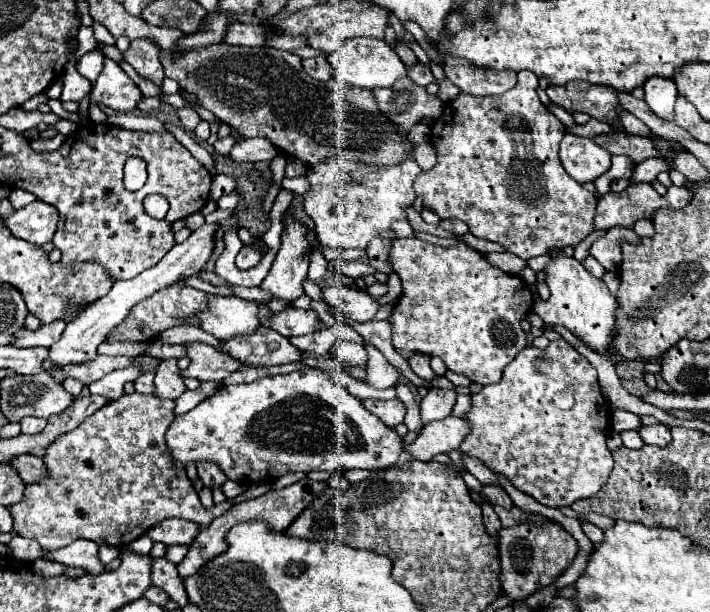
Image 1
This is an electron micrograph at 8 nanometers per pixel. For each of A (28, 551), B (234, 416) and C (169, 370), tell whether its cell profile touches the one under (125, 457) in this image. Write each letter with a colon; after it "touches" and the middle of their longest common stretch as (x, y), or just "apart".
A: touches (33, 540)
B: touches (167, 445)
C: touches (163, 398)

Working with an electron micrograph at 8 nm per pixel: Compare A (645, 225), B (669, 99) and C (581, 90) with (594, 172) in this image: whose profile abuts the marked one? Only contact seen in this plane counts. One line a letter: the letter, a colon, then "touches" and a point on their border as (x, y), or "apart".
A: apart
B: apart
C: apart

